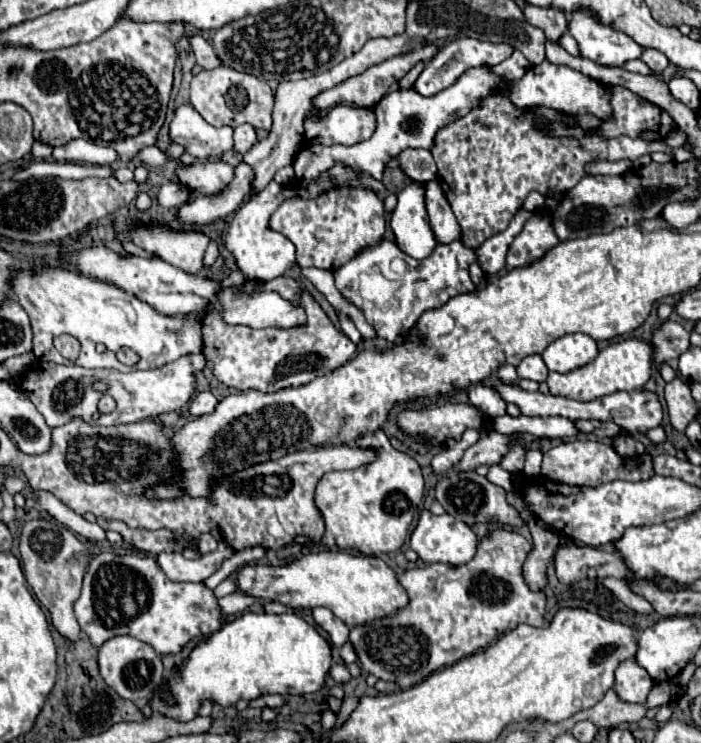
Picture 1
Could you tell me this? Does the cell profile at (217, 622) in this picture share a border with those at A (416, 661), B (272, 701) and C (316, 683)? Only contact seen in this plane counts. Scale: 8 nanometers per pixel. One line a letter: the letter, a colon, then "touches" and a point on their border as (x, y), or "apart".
A: apart
B: apart
C: touches (215, 633)

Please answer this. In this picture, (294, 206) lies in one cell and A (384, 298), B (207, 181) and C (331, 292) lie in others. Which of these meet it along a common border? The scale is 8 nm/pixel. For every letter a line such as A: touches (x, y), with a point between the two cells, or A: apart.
A: touches (357, 253)
B: apart
C: touches (317, 268)

